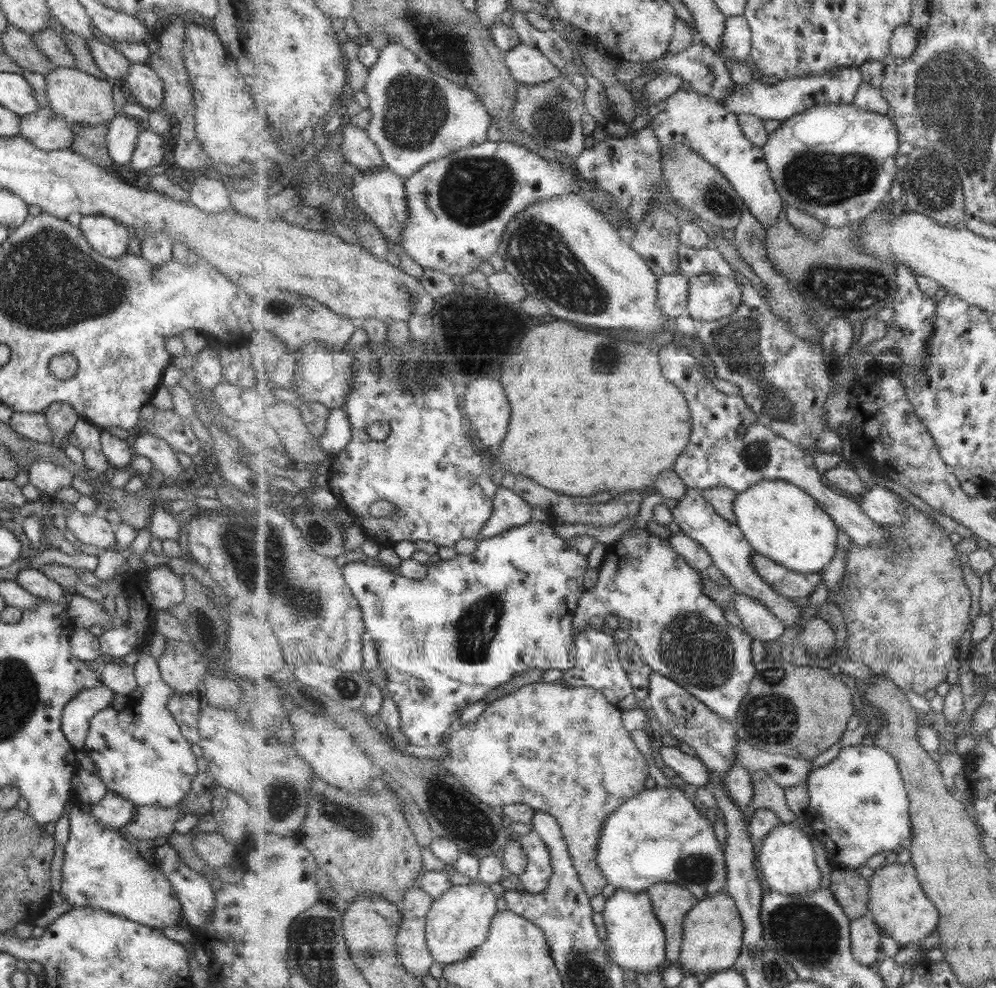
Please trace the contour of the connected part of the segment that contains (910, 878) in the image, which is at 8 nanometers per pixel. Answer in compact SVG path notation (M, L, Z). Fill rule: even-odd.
M894 862L874 871L870 882L870 916L881 928L883 934L897 940L902 946L915 943L936 934L940 912L926 895L918 879L918 871L912 862Z

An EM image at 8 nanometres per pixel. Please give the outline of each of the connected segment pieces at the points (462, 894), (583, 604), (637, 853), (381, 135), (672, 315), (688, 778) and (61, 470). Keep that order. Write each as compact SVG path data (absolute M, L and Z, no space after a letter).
M471 882L453 885L446 893L434 899L430 913L426 916L427 946L435 962L441 967L468 960L475 950L487 942L497 911L497 887Z
M635 529L630 533L625 532L620 539L610 546L610 550L606 551L603 557L603 561L599 566L599 580L597 586L592 591L586 591L579 601L578 610L574 617L574 634L580 633L583 630L587 630L588 622L593 616L602 616L609 618L609 616L617 616L627 618L631 621L631 629L629 634L631 638L641 647L643 660L647 666L651 666L652 670L661 674L667 675L667 678L675 679L675 682L681 683L691 694L694 694L701 702L704 702L711 710L714 710L717 714L723 715L723 718L728 718L733 723L735 716L739 712L739 706L742 705L743 699L750 693L750 684L754 680L757 674L755 664L755 652L752 649L752 644L755 638L752 638L746 631L741 631L737 627L729 625L723 609L718 605L706 592L703 590L703 576L702 571L697 570L694 566L691 566L682 554L679 554L678 550L672 545L669 538L663 539L659 536L653 535L649 530Z
M674 786L646 788L618 808L607 819L598 848L598 865L609 884L639 892L658 882L673 882L687 887L699 900L725 891L725 851L702 807L683 790Z
M389 43L382 51L379 60L368 70L364 92L369 98L372 119L366 129L371 140L382 150L387 166L404 179L413 176L422 166L441 160L458 150L487 142L491 128L492 114L487 111L475 91L455 84L425 66L415 52L399 45Z
M668 274L658 277L658 298L662 311L670 320L689 315L690 284L685 275Z
M658 746L664 764L672 768L685 782L696 787L707 787L710 783L708 768L697 757L687 754L676 746Z
M34 462L28 467L27 480L43 498L49 499L57 490L71 487L72 476L65 467L53 462Z

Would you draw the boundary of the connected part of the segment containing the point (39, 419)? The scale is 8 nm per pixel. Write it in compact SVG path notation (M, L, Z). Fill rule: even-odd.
M12 412L8 426L29 441L47 445L51 443L52 432L43 412L33 414Z

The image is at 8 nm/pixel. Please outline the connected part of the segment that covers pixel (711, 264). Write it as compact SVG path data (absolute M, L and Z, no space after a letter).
M679 246L679 262L684 272L692 275L700 275L707 273L720 274L726 277L731 277L737 282L735 272L731 268L729 262L725 262L725 258L719 250L713 246L707 248L695 249L689 246Z

